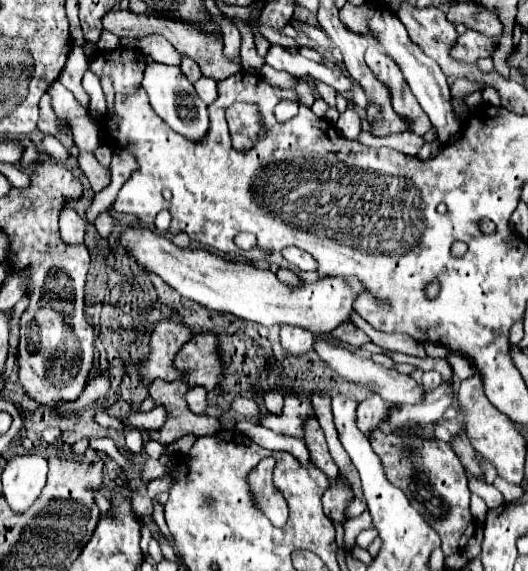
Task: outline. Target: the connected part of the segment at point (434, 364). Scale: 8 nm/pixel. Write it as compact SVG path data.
M432 359L430 363L416 363L418 369L422 371L438 371L442 375L442 379L454 379L454 373L452 373L452 367L448 365L446 359Z

